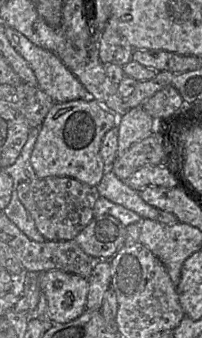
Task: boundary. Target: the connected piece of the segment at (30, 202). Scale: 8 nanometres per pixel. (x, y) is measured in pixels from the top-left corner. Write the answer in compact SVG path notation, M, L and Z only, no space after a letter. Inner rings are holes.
M48 177L31 183L21 182L18 186L18 198L33 218L37 230L46 241L71 241L92 221L93 209L100 197L97 188L89 186L71 177Z

